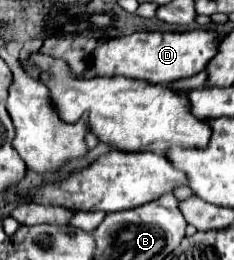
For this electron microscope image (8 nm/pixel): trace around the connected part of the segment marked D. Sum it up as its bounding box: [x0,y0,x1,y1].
[84,31,218,85]

